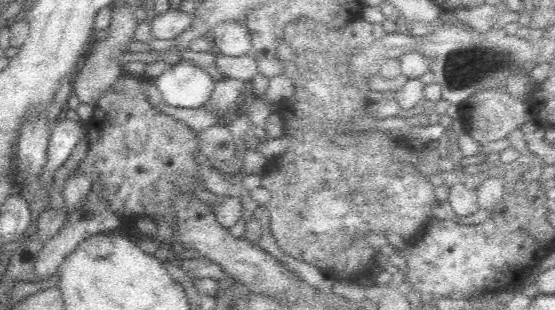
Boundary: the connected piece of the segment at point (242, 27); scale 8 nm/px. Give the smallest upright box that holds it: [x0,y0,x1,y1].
[209,21,252,57]

